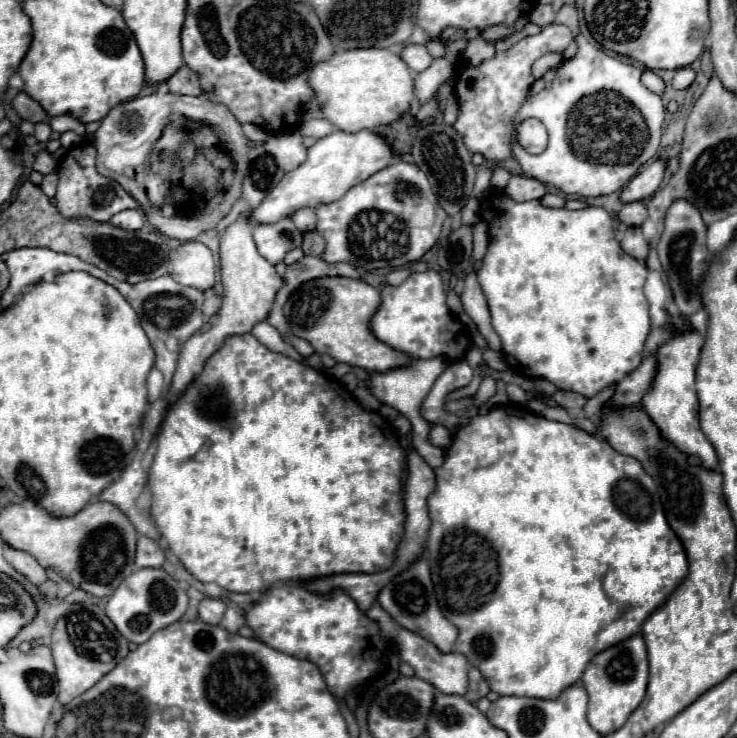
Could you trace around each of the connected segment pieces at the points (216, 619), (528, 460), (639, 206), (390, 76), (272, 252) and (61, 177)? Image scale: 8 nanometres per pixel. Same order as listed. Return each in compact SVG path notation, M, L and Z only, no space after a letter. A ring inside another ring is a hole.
M202 599L200 607L198 607L198 615L204 623L208 625L218 625L224 617L224 611L226 611L226 603L220 601L220 599Z
M492 409L486 415L474 417L468 425L456 431L454 441L446 451L444 465L436 469L436 489L428 497L432 529L428 535L426 559L432 571L440 609L444 617L452 621L460 631L454 651L464 655L470 665L474 665L482 673L492 691L500 695L556 699L562 691L580 683L582 673L594 655L622 643L632 635L638 635L646 617L662 607L672 591L684 581L684 577L688 575L684 547L672 533L660 501L656 499L656 503L652 505L652 495L656 497L656 483L648 473L644 473L642 465L634 457L616 453L602 437L598 439L596 435L580 431L572 425L548 421L524 409Z
M634 201L634 203L628 203L622 207L620 211L620 221L626 223L628 227L640 227L646 217L648 217L648 211L646 211L646 205L642 201Z
M390 49L336 51L328 61L312 67L308 81L326 119L346 133L390 125L410 111L414 99L414 73Z
M282 219L272 225L254 227L254 243L258 253L272 265L284 261L286 253L302 245L302 233L294 227L292 219Z
M84 143L84 145L70 149L58 165L58 191L56 191L54 199L56 199L58 211L66 219L86 217L92 221L108 223L108 219L114 217L116 213L120 213L124 209L136 209L138 207L138 203L116 181L110 181L96 171L94 161L96 161L94 145Z

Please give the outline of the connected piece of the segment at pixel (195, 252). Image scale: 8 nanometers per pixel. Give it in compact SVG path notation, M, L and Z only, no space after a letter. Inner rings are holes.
M186 241L172 253L172 279L180 285L196 287L200 291L212 289L216 285L218 265L212 251L198 243Z

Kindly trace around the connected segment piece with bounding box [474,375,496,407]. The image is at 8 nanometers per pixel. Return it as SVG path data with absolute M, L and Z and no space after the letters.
M484 375L482 385L480 385L478 393L474 395L474 405L476 405L476 407L480 407L480 405L482 405L482 403L486 403L494 393L496 393L496 381L494 381L492 377Z

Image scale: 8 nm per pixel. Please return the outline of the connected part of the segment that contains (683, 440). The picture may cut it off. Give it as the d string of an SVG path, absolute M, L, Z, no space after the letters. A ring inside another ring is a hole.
M696 331L690 333L678 333L672 341L662 345L658 349L658 373L650 387L650 391L644 395L644 411L654 421L654 425L660 429L662 437L672 443L678 451L686 455L696 455L702 461L704 469L716 469L718 459L716 451L706 439L706 435L700 431L698 425L698 397L696 397L696 367L700 361L700 351L704 345L704 337Z

